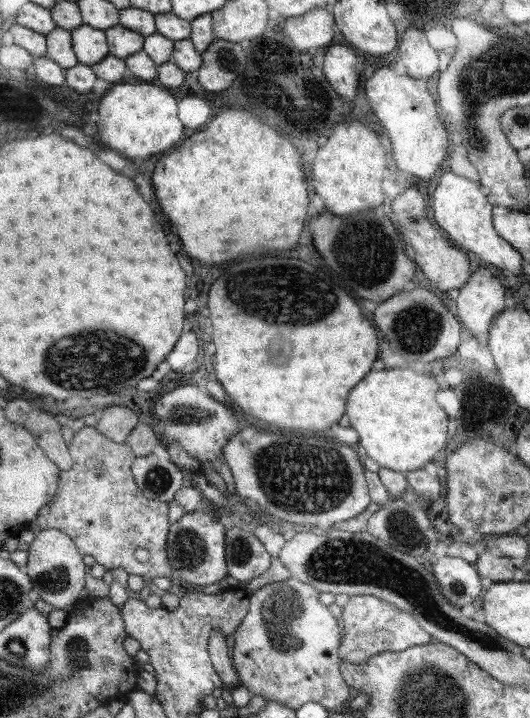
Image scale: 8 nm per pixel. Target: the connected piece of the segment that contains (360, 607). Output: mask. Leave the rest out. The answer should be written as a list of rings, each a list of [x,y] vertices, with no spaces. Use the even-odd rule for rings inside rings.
[[[354,595],[342,607],[342,624],[344,624],[344,645],[340,645],[340,654],[344,662],[364,664],[368,658],[380,652],[400,652],[418,645],[430,643],[431,634],[420,626],[420,622],[394,604],[379,599],[376,595]]]

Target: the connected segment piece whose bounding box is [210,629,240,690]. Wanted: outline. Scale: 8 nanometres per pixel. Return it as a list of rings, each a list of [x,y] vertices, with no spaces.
[[[212,629],[210,654],[216,672],[219,673],[220,678],[223,680],[223,689],[233,690],[240,684],[239,676],[232,660],[230,660],[230,654],[228,654],[226,636],[222,635],[220,629]]]

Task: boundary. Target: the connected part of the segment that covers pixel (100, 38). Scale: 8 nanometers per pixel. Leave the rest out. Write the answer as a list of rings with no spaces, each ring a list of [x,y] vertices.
[[[82,25],[71,31],[73,51],[80,63],[92,66],[104,60],[109,46],[104,30]]]

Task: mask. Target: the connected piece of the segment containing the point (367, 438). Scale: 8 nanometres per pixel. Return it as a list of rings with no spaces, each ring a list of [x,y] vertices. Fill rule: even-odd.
[[[378,370],[368,374],[356,390],[352,390],[352,398],[348,398],[348,418],[350,425],[358,433],[360,447],[366,449],[366,454],[373,458],[381,468],[406,474],[408,471],[424,469],[426,462],[442,450],[448,438],[448,416],[436,402],[438,384],[434,378],[416,374],[414,370]]]

